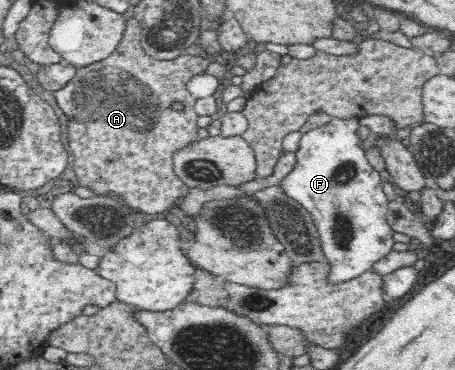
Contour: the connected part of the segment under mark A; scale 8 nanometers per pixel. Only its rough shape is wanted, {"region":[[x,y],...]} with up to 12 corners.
{"region":[[132,18],[58,106],[78,185],[138,213],[190,187],[187,82],[211,58],[158,60]]}

